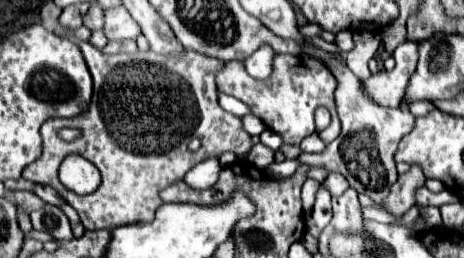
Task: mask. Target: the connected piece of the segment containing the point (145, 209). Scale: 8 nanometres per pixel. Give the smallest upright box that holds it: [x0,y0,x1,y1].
[23,38,253,230]

